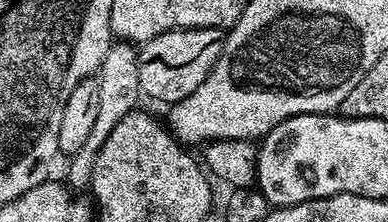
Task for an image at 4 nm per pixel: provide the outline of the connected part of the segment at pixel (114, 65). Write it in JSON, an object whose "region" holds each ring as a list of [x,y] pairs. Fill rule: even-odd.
{"region":[[[126,41],[112,42],[109,53],[105,53],[105,61],[97,72],[99,80],[97,85],[97,117],[93,120],[93,129],[89,132],[89,137],[85,137],[85,145],[81,145],[81,149],[77,149],[74,155],[70,156],[68,162],[71,164],[67,167],[68,180],[66,179],[66,182],[72,188],[86,188],[90,184],[93,161],[101,149],[101,145],[105,143],[105,137],[109,137],[109,133],[113,133],[113,128],[117,125],[117,121],[121,121],[121,117],[125,117],[140,106],[141,92],[139,90],[139,78],[137,77],[138,64],[139,56],[136,48]]]}

